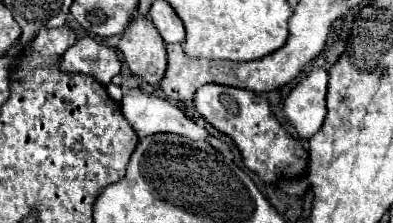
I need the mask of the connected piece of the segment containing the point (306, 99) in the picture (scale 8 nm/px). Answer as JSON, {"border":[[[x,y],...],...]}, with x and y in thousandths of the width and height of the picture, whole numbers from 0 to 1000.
{"border":[[[794,300],[763,345],[723,453],[728,534],[774,623],[789,623],[830,525],[830,363],[835,327],[814,300]]]}

